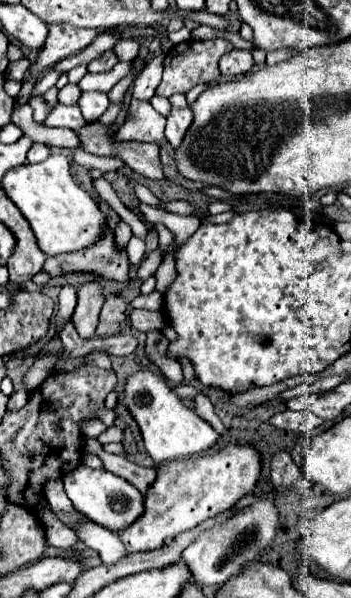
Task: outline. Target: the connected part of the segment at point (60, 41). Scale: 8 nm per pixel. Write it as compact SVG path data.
M68 23L50 25L50 35L48 35L46 47L40 51L36 65L30 67L30 77L28 77L28 81L22 83L22 89L20 89L20 95L16 97L16 103L26 105L40 75L46 69L50 69L54 63L66 59L68 55L76 55L78 51L88 47L96 39L96 35L98 35L96 29L78 29L74 25L68 25Z

